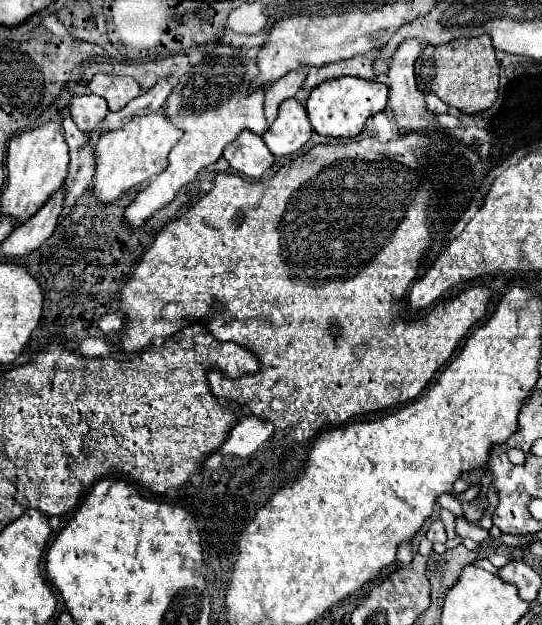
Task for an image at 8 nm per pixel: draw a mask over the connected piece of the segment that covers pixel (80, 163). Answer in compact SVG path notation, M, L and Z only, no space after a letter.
M65 109L65 119L63 119L63 131L65 131L65 141L69 145L71 163L69 163L69 175L65 179L63 211L57 223L65 219L69 209L77 203L77 199L83 195L85 189L89 189L93 181L93 149L89 145L89 137L75 127L67 109Z

